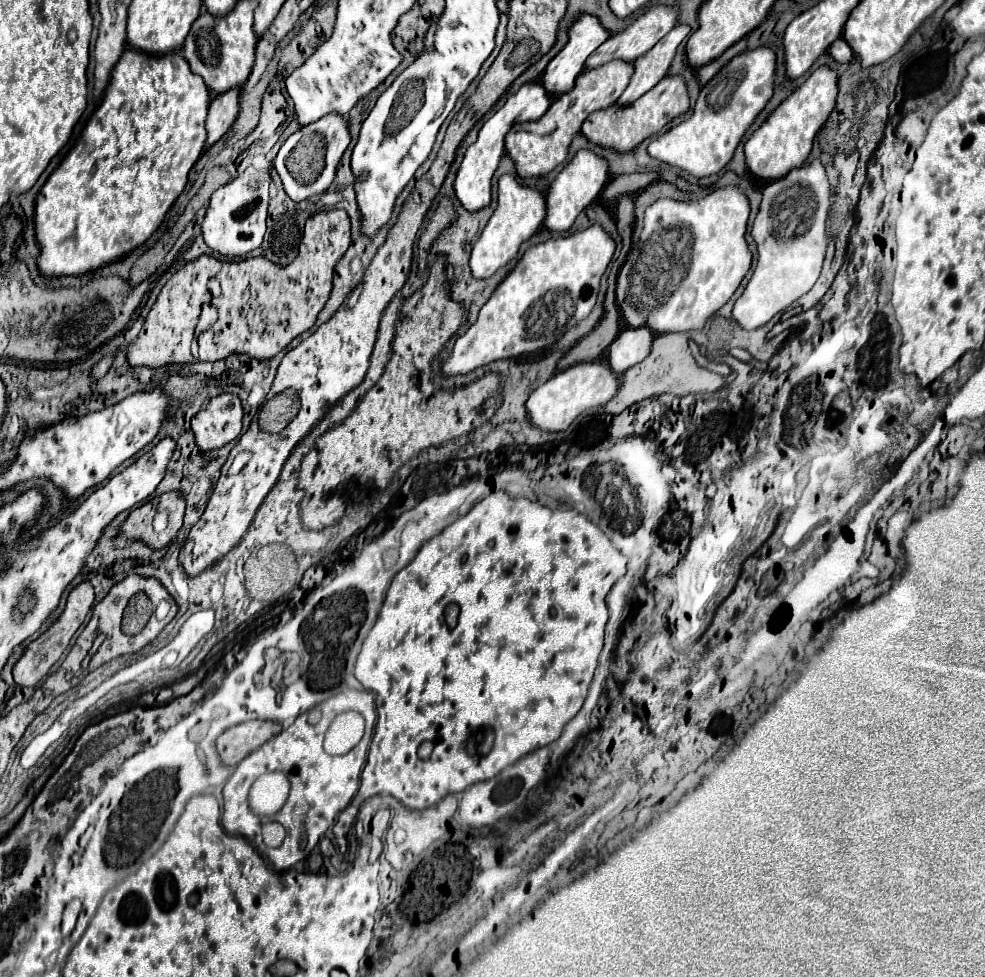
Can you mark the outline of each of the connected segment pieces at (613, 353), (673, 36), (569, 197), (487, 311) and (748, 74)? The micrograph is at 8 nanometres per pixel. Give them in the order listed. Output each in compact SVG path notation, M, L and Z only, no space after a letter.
M646 326L622 330L608 348L608 366L614 374L622 374L650 354L654 334Z
M676 24L672 32L668 32L652 50L648 50L644 56L634 60L634 76L628 84L628 88L618 98L620 104L632 104L642 94L646 94L650 88L654 88L668 72L670 62L674 58L674 52L678 44L690 34L690 26Z
M590 150L576 152L576 156L564 166L564 170L554 178L554 182L548 188L544 228L558 232L568 230L574 224L576 216L600 194L606 182L608 182L608 162L604 158L598 158Z
M600 224L588 226L586 230L566 238L552 238L542 244L530 246L518 260L514 270L496 286L488 302L482 306L478 320L462 336L458 336L448 358L440 362L442 376L450 378L468 374L474 368L486 366L494 360L516 358L520 354L544 348L544 344L538 340L526 340L524 314L532 308L536 300L540 300L550 290L568 290L576 304L574 320L580 322L582 318L586 318L596 304L596 296L600 290L600 276L610 264L614 250L616 250L614 240L604 232L604 228L600 228Z
M766 46L746 50L744 54L732 58L724 70L712 78L712 82L702 86L692 116L654 138L648 144L648 154L698 178L720 172L732 160L734 150L748 126L770 100L774 86L774 68L776 56Z

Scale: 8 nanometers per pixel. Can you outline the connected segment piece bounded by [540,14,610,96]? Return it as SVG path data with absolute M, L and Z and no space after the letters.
M590 14L576 18L568 32L568 44L548 62L540 82L550 96L560 96L572 90L576 76L584 70L586 58L608 38L610 34Z

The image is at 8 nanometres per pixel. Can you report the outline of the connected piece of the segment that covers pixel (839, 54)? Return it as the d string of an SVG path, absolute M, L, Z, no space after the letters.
M838 38L836 42L832 42L832 46L828 48L828 54L836 60L836 62L850 62L852 60L852 48L842 40Z

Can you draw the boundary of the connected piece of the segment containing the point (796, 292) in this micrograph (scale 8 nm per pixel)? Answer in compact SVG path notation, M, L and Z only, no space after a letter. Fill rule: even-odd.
M812 160L810 164L794 168L784 178L764 188L762 204L750 232L758 248L758 264L756 270L752 272L748 286L744 288L742 296L736 300L732 308L734 320L744 330L756 330L764 326L778 312L786 310L792 302L796 302L800 296L812 290L812 286L820 276L822 262L826 256L826 246L828 246L826 218L830 204L832 204L832 190L826 176L826 168L820 160ZM792 186L808 186L808 190L812 190L812 198L816 198L816 214L812 214L812 226L808 226L804 234L796 234L796 238L776 238L776 226L772 226L772 202L776 202L776 194L784 194L784 190L792 190Z

